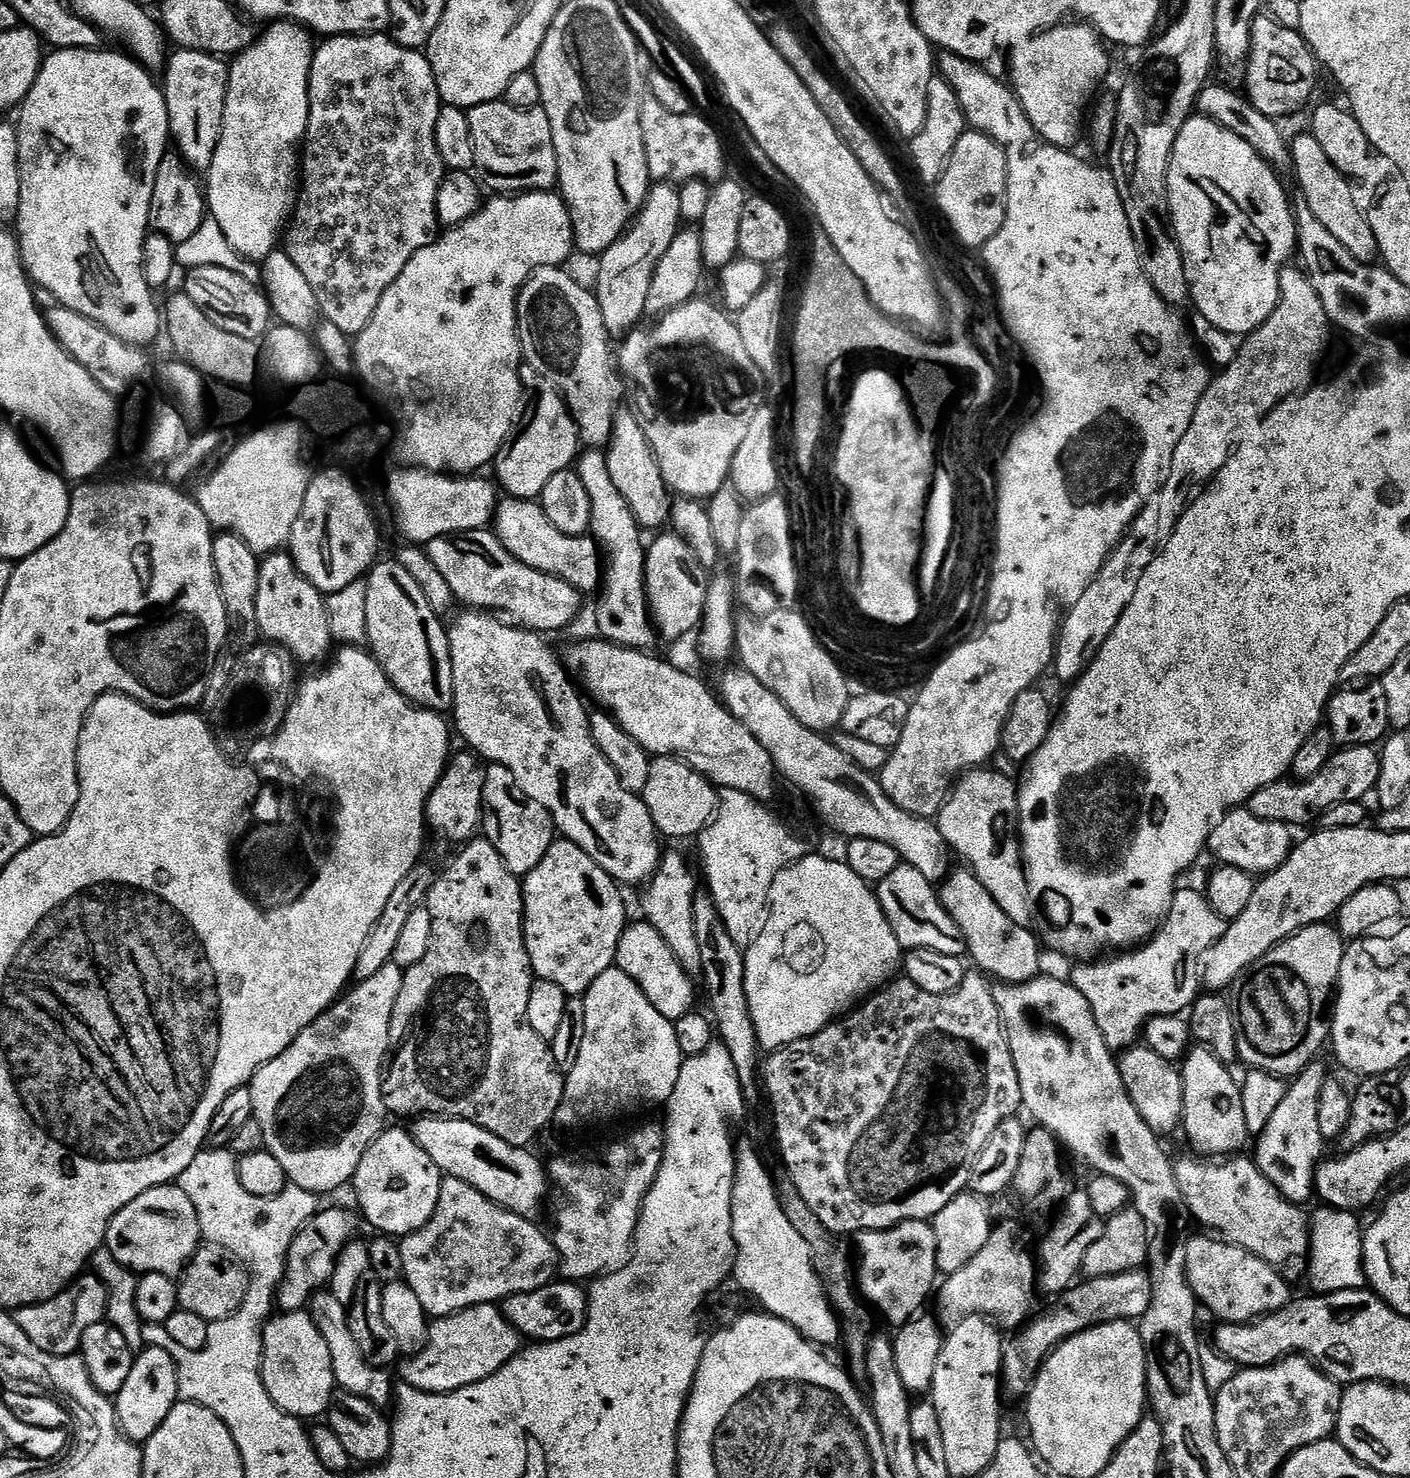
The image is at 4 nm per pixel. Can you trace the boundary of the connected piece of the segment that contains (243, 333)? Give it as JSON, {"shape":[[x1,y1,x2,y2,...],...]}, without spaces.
{"shape":[[210,266,193,268,185,276,188,277,184,280,183,291,193,300,194,305,202,310,206,318,222,330,255,342,269,331,274,317,268,298,257,285,248,282,242,274,220,269,218,266]]}

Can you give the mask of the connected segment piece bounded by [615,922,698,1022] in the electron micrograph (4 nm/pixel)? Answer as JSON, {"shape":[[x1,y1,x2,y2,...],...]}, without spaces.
{"shape":[[647,922,639,923,629,923,625,927,618,942,615,967,621,968,623,972,630,974,630,978,634,978,634,982,638,982,642,994,650,998,654,1010,658,1010,662,1018,675,1022,697,1007,695,1006,696,992,698,996,697,985,696,988,692,985,695,984,693,977,681,966,678,958,674,958,674,950,666,946,666,938,662,938,662,934,658,934,658,930,654,930,654,926,650,926]]}

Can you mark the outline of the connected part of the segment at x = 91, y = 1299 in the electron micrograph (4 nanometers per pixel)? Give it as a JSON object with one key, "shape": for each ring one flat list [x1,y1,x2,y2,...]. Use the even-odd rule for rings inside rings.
{"shape":[[81,1274,57,1296,29,1308,18,1308,14,1315,18,1330,30,1338,37,1351,44,1356,74,1356,79,1353,82,1334,90,1326,101,1323,107,1314,108,1288,95,1274]]}

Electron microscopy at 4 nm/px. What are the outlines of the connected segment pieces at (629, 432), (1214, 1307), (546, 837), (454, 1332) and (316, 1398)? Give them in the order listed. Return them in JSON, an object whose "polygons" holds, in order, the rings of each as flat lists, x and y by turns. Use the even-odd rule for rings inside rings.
{"polygons":[[[617,409,612,427,612,437,605,453,610,478,622,498,630,506,641,529,667,525,671,517,672,500,667,484,661,475,654,450,643,432,637,415,630,409],[670,497,670,499,668,498]],[[1208,1234,1193,1235,1186,1246,1186,1274,1188,1285,1201,1305,1204,1304,1217,1316,1217,1321,1226,1324,1251,1324,1252,1321,1282,1310,1290,1302,1288,1284,1280,1277,1281,1273,1267,1264,1262,1258,1247,1252,1236,1244,1229,1244,1223,1238,1213,1238]],[[489,763,484,774,484,815,482,817,483,835,502,854,502,862,518,877,526,877,550,850,558,833,552,815,546,806,538,806,514,782,514,776,506,766]],[[479,1304,473,1308,467,1308,461,1312,455,1312,453,1316,436,1318,431,1321,428,1329,428,1342,421,1352,405,1359,403,1383,414,1386,423,1392,457,1392,474,1382,482,1382,490,1378,506,1362,513,1360,522,1351,522,1337,516,1332,503,1311,496,1304]],[[307,1311,276,1314,265,1324,260,1373,270,1398,281,1413,299,1420,321,1417,335,1397,330,1350]]]}

